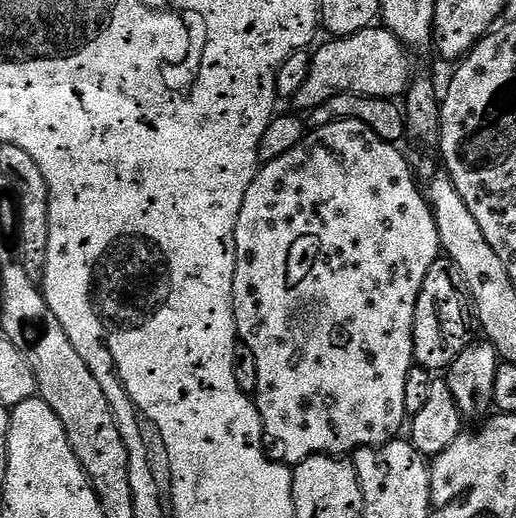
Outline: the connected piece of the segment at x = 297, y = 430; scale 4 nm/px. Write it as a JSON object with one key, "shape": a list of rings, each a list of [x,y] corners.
{"shape":[[[338,120],[329,126],[321,126],[308,131],[304,135],[302,142],[297,146],[293,146],[293,150],[289,150],[289,154],[281,154],[281,158],[273,158],[273,162],[263,164],[258,174],[253,178],[249,190],[245,190],[245,202],[241,206],[241,214],[237,218],[237,230],[235,231],[235,253],[237,254],[237,266],[233,274],[235,331],[241,343],[249,346],[249,350],[253,350],[253,358],[257,358],[257,390],[253,393],[253,399],[261,414],[263,435],[270,441],[269,455],[271,459],[279,461],[280,464],[294,466],[310,456],[343,456],[344,454],[354,453],[357,448],[377,448],[381,444],[388,444],[390,440],[396,439],[402,433],[399,432],[402,428],[404,431],[405,421],[408,419],[408,414],[405,410],[405,378],[409,378],[409,370],[415,364],[415,311],[417,310],[417,298],[421,294],[421,286],[425,282],[425,274],[429,274],[429,266],[433,266],[433,262],[440,259],[441,249],[431,207],[427,204],[424,193],[417,183],[416,173],[413,168],[407,165],[406,158],[398,152],[399,150],[396,145],[377,138],[377,134],[373,134],[373,130],[369,130],[369,126],[365,126],[361,122],[356,120]]]}

